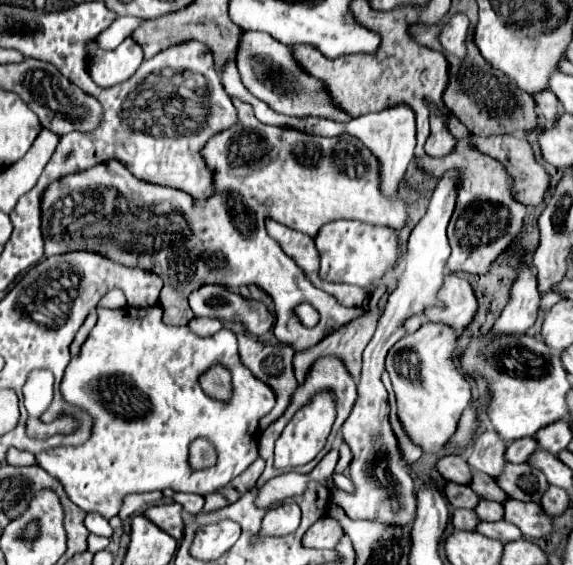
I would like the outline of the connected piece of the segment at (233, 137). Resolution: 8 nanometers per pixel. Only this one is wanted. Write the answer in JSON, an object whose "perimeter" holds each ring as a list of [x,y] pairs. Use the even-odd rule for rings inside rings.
{"perimeter":[[[239,99],[233,103],[237,107],[237,123],[213,135],[201,149],[203,161],[213,175],[213,197],[195,201],[183,191],[163,187],[137,191],[137,181],[131,181],[129,171],[119,161],[107,161],[85,169],[83,177],[81,173],[73,173],[45,187],[41,193],[41,235],[47,257],[77,249],[93,249],[117,263],[155,271],[165,283],[159,303],[167,325],[189,325],[195,315],[185,301],[189,293],[201,285],[259,285],[267,291],[277,311],[273,333],[283,345],[265,345],[239,333],[241,361],[257,379],[265,381],[277,397],[273,413],[261,419],[261,427],[265,427],[283,415],[297,389],[291,363],[293,351],[301,353],[315,347],[327,335],[367,313],[365,309],[343,307],[335,297],[313,287],[305,273],[283,253],[279,243],[267,235],[265,219],[275,219],[315,237],[323,221],[357,219],[399,229],[407,215],[399,195],[389,201],[379,193],[379,181],[373,177],[373,173],[377,173],[377,159],[371,157],[361,141],[349,135],[333,139],[271,127],[261,123],[249,105]],[[175,209],[185,217],[187,233],[183,233],[183,229],[179,229],[179,233],[175,231]],[[133,241],[161,241],[161,245],[143,253],[135,249]],[[249,245],[253,245],[253,259],[249,259],[247,253]],[[301,301],[311,303],[321,313],[317,327],[305,329],[297,325],[293,305]]]}

